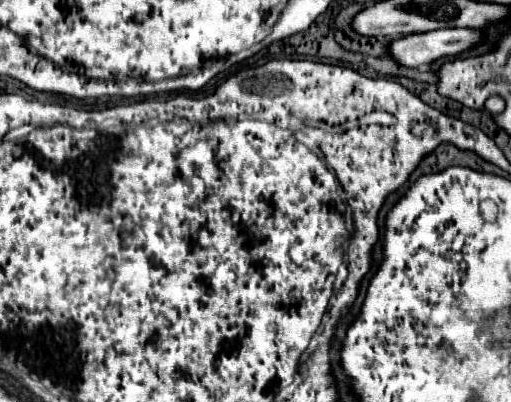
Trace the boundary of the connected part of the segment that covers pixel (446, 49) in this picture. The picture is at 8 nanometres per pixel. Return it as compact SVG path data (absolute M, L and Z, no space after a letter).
M438 29L392 39L386 47L386 53L402 67L426 69L432 61L452 57L472 47L480 39L482 35L476 29Z

